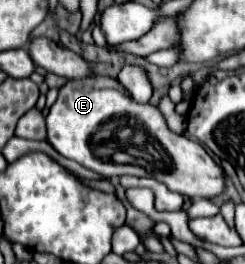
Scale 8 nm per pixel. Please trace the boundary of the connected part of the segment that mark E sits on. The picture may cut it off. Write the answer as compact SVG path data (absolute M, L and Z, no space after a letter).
M92 74L84 82L66 82L46 116L46 128L56 152L100 176L150 176L188 198L210 198L224 192L222 170L202 144L174 134L156 106L132 102L132 96L112 76Z

